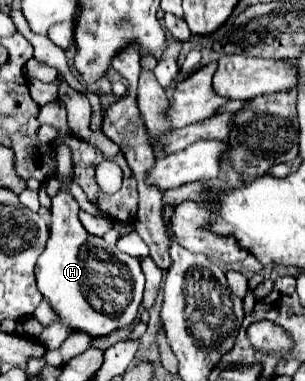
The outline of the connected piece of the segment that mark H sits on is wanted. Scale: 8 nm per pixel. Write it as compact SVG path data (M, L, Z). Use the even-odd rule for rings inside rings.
M67 190L59 192L53 198L49 226L51 236L35 264L37 288L59 317L45 326L39 336L41 344L47 350L59 348L73 332L85 332L91 338L101 338L115 330L127 328L135 320L143 296L145 276L141 272L141 264L135 258L119 252L115 246L105 248L107 244L101 238L89 236L87 230L81 226L77 212L79 206ZM89 238L93 238L93 242L89 242ZM89 304L101 312L89 308Z

